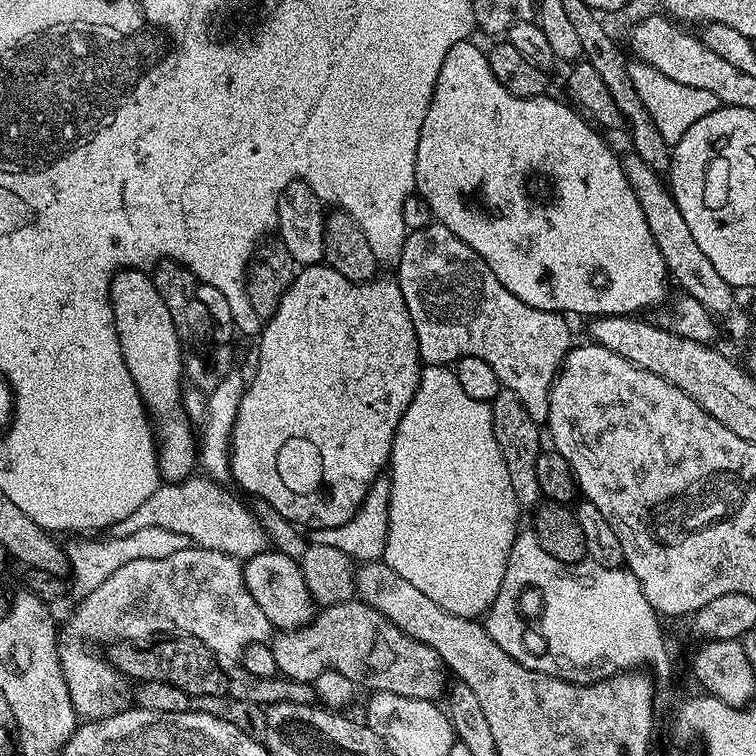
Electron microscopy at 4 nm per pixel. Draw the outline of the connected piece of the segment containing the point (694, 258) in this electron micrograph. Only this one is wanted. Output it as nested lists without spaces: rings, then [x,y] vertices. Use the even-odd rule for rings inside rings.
[[[630,152],[624,156],[622,163],[627,181],[638,198],[642,212],[646,215],[646,224],[650,228],[650,234],[662,253],[663,261],[666,262],[669,277],[681,287],[680,290],[702,304],[713,317],[719,322],[721,329],[734,340],[744,339],[750,332],[750,320],[745,310],[738,304],[735,289],[718,274],[718,270],[711,265],[710,258],[699,249],[694,234],[690,231],[676,200],[671,194],[667,183],[662,182],[663,177],[652,167],[648,166],[637,154]]]

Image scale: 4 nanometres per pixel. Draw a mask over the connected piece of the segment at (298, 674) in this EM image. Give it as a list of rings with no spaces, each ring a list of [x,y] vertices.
[[[359,598],[321,607],[309,624],[281,631],[270,647],[277,662],[277,673],[289,680],[315,682],[318,674],[333,668],[335,672],[346,674],[346,678],[361,689],[433,702],[445,695],[449,683],[442,657],[430,650],[430,646],[398,630],[390,618]]]

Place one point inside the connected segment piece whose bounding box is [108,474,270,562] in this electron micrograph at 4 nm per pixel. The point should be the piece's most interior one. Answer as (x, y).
(210, 517)

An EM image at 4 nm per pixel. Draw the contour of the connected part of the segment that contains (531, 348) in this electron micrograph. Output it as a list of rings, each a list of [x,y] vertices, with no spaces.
[[[431,223],[417,232],[416,229],[409,231],[398,261],[398,283],[410,310],[410,322],[414,322],[421,361],[425,365],[452,366],[462,356],[477,356],[482,362],[490,362],[501,385],[518,394],[518,402],[526,406],[526,414],[530,414],[536,424],[543,425],[548,418],[552,383],[564,365],[566,354],[574,347],[571,326],[559,312],[534,310],[534,306],[526,306],[526,302],[514,298],[514,294],[498,282],[494,270],[490,270],[486,261],[470,250],[466,242],[459,240],[445,224]]]

